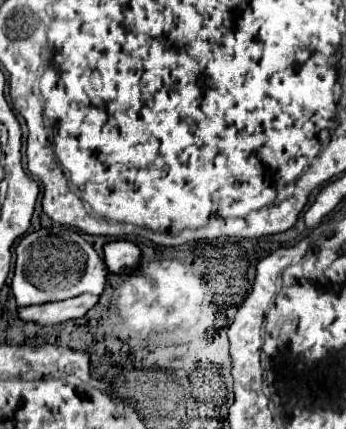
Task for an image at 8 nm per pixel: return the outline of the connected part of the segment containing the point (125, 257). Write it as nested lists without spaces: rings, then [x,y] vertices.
[[[112,241],[104,247],[104,261],[110,273],[130,273],[138,269],[142,251],[132,241]]]

